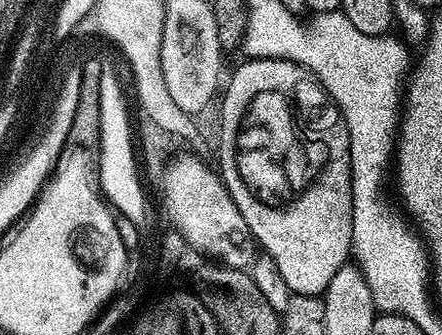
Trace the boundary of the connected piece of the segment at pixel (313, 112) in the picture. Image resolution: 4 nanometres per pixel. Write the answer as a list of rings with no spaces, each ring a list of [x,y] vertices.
[[[256,57],[254,59],[244,60],[244,65],[239,65],[235,69],[235,74],[231,77],[231,82],[226,82],[225,88],[221,93],[221,101],[223,97],[223,122],[219,125],[219,165],[217,164],[217,172],[223,179],[223,186],[229,191],[229,195],[233,199],[233,203],[237,203],[237,211],[241,211],[241,215],[245,219],[245,223],[249,227],[249,231],[255,236],[256,242],[261,246],[262,252],[266,256],[271,257],[276,265],[277,271],[281,273],[285,283],[291,289],[292,294],[300,293],[301,295],[318,297],[325,293],[329,287],[329,281],[333,279],[337,271],[341,271],[343,265],[348,264],[349,258],[352,256],[351,236],[353,235],[353,199],[351,198],[351,148],[349,147],[349,135],[347,134],[347,124],[343,122],[343,117],[339,114],[339,109],[332,101],[331,96],[323,90],[319,84],[319,78],[311,73],[308,69],[304,69],[302,65],[298,65],[296,61],[282,61],[279,57]]]

